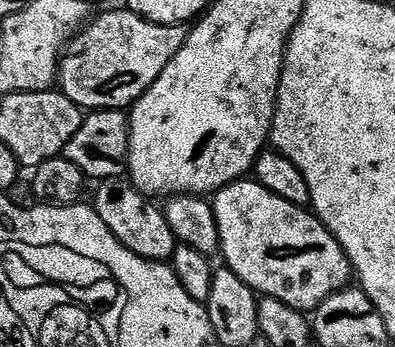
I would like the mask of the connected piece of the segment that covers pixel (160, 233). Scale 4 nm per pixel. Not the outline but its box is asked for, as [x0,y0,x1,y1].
[94,180,178,263]

